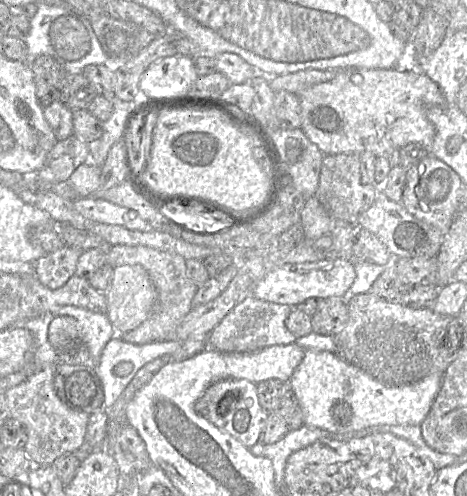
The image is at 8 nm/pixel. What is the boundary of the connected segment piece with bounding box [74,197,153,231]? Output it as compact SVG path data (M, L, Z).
M81 197L74 200L76 210L84 217L106 224L121 225L131 230L152 231L152 225L135 210L102 198Z

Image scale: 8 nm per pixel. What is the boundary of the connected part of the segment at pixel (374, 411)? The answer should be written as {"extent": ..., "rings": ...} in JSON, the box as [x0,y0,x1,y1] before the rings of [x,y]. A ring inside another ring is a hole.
{"extent":[289,350,444,434],"rings":[[[305,350],[300,365],[289,382],[299,400],[303,423],[335,434],[357,433],[378,425],[419,425],[428,415],[438,394],[444,373],[433,373],[425,378],[402,386],[385,386],[363,370],[346,362],[334,352]]]}

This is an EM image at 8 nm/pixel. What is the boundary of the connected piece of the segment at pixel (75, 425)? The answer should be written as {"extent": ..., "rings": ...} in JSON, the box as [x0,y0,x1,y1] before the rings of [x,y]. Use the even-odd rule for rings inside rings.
{"extent":[5,367,90,466],"rings":[[[42,367],[26,380],[5,392],[10,416],[17,419],[27,432],[27,442],[23,449],[35,466],[52,465],[56,458],[74,452],[85,442],[90,414],[73,410],[61,401],[53,385],[54,370],[55,367]]]}

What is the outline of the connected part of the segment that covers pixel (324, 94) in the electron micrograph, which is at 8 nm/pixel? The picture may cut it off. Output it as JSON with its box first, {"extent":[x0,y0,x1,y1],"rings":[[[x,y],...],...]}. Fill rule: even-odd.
{"extent":[298,60,445,156],"rings":[[[405,60],[389,69],[347,67],[331,80],[315,84],[298,94],[301,129],[325,154],[362,153],[370,151],[379,156],[387,151],[401,149],[409,143],[430,149],[435,138],[435,127],[426,116],[427,109],[443,105],[445,97],[439,85],[417,67]]]}

